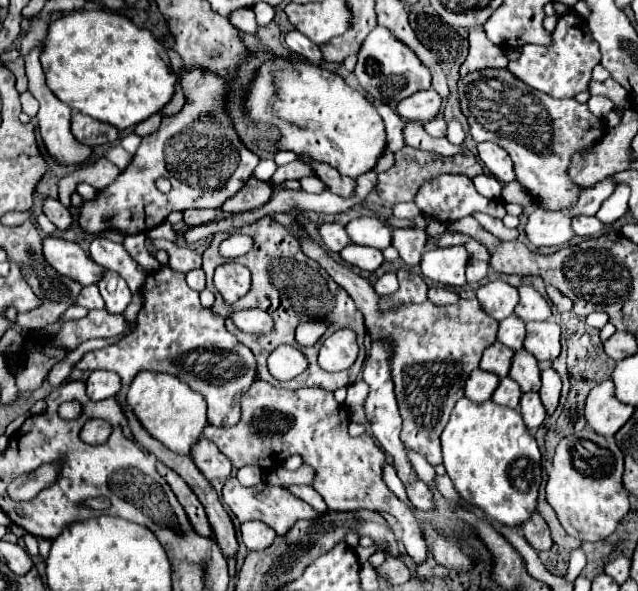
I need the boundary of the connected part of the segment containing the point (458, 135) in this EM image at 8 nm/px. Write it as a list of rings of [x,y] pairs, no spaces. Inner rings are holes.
[[[456,118],[448,120],[448,134],[446,134],[446,138],[448,138],[452,144],[462,144],[462,142],[464,142],[466,132],[464,132],[462,124],[460,124]]]

